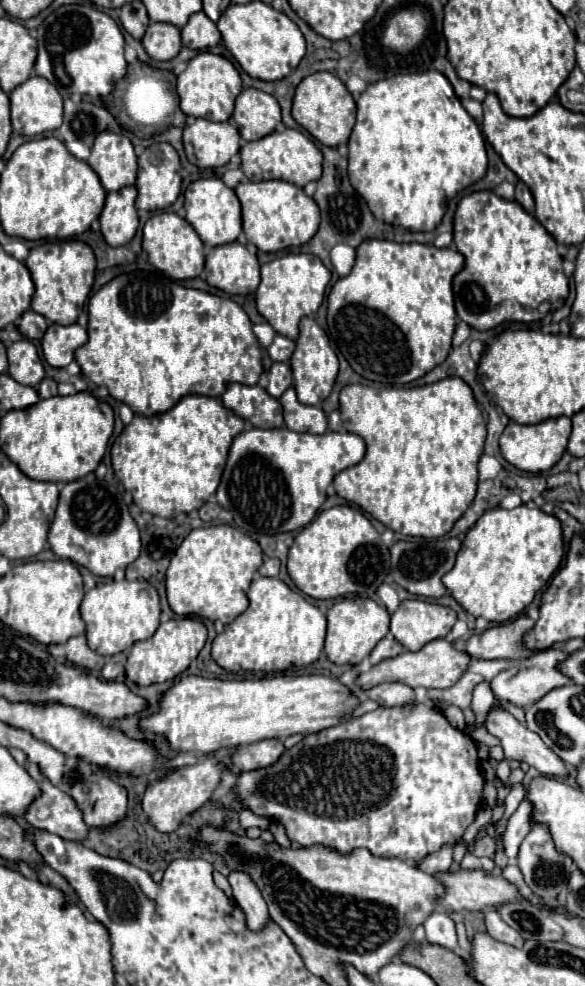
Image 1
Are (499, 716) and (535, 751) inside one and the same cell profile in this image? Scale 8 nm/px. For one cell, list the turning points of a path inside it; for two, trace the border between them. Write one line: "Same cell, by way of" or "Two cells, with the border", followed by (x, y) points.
Same cell, by way of (528, 747)

